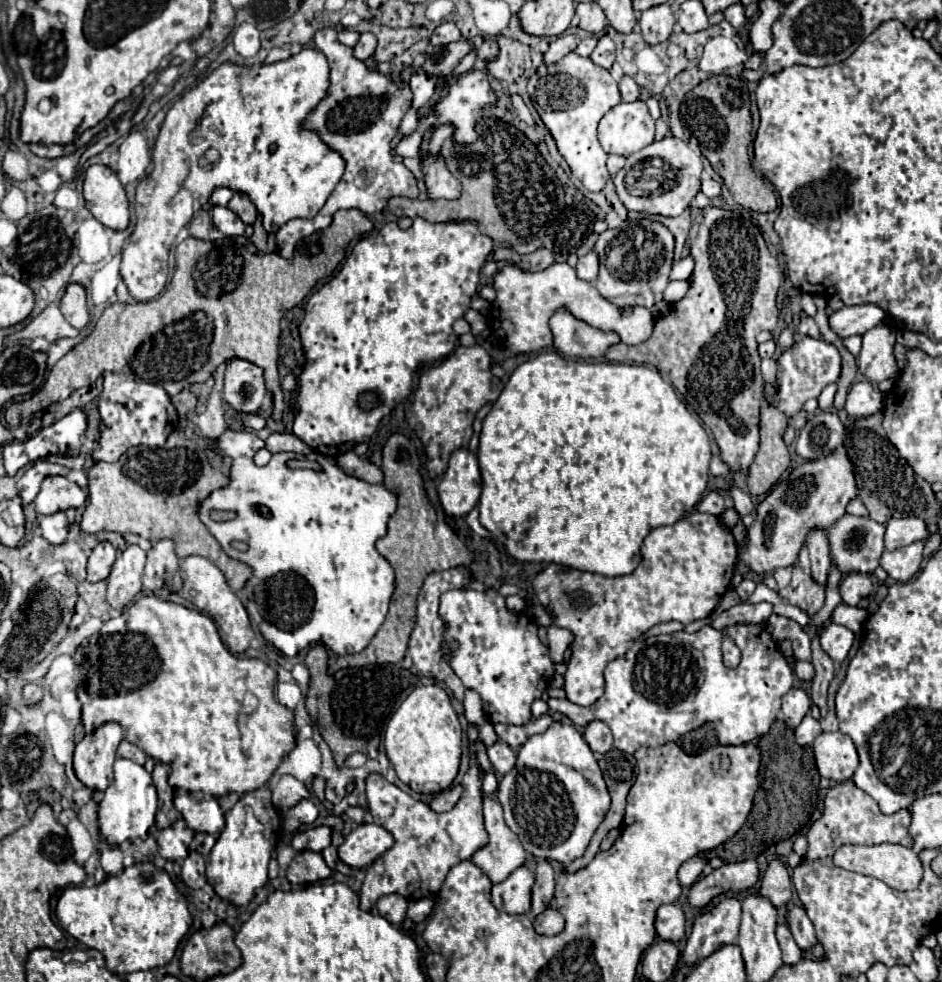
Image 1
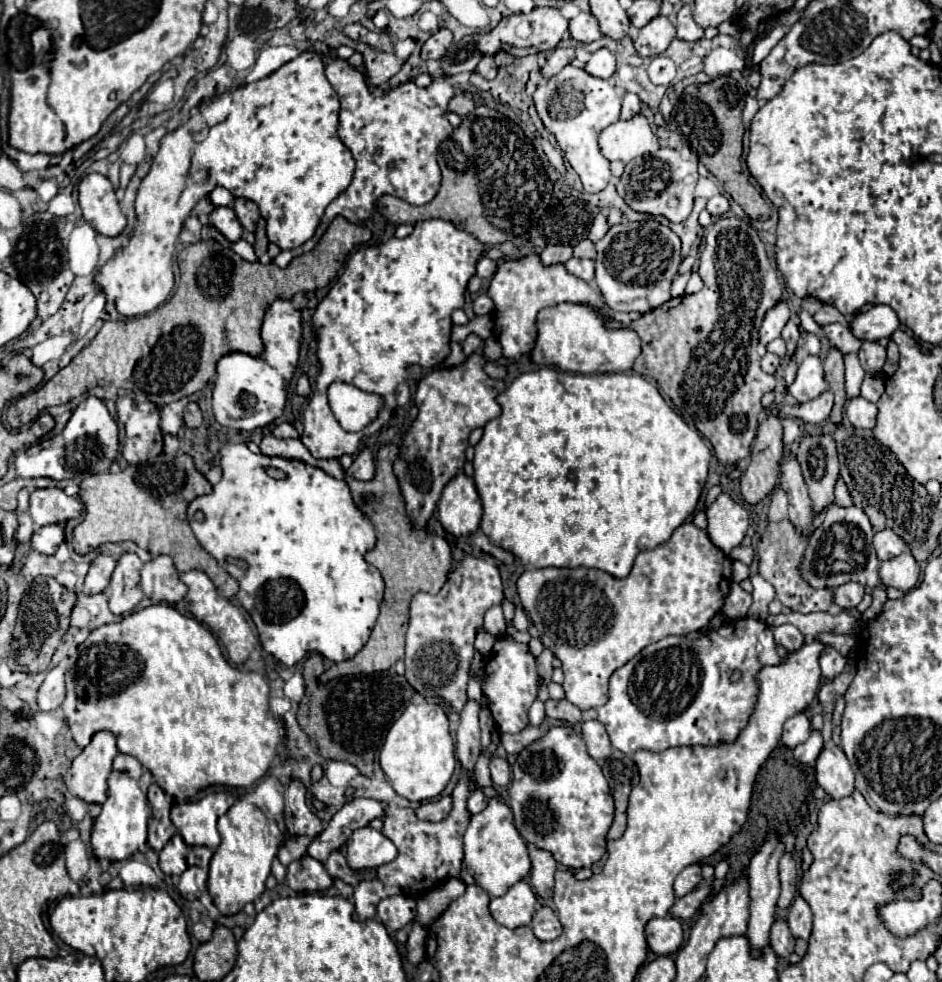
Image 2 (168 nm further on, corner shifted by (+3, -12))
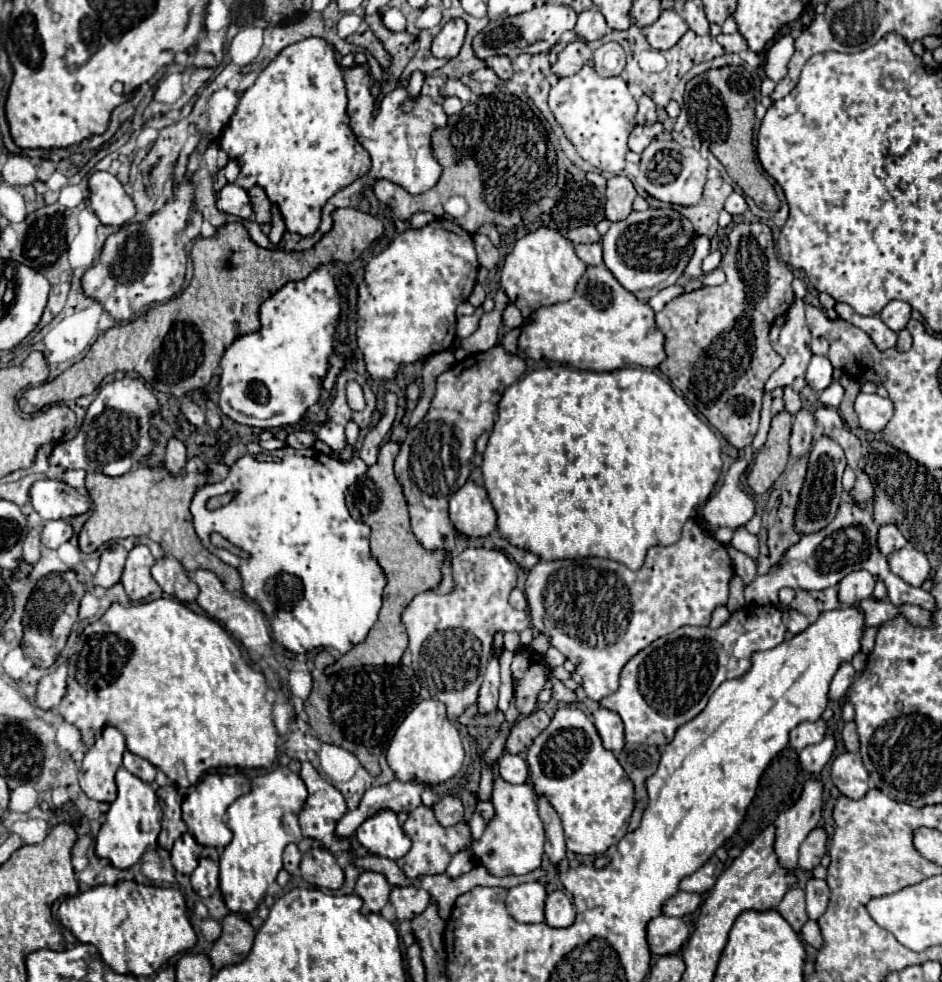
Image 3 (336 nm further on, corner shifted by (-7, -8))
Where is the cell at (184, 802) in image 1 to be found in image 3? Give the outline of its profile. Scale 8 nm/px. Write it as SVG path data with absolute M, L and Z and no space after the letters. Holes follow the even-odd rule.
M208 773L196 787L194 791L186 797L186 801L182 803L182 819L188 825L188 831L196 837L196 841L200 845L210 845L216 849L224 849L230 839L232 839L232 831L224 825L222 817L228 809L230 803L234 803L240 795L248 793L250 789L250 781L244 773Z

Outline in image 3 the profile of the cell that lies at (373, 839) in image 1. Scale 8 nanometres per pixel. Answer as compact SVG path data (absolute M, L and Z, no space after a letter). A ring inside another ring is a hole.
M380 809L372 817L368 817L358 829L356 837L362 847L366 847L370 853L388 857L388 859L400 859L410 851L410 837L402 831L402 825L398 823L398 817L392 809Z

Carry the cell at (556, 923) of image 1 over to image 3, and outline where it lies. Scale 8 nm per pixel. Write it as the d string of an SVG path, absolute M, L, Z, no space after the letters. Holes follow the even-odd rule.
M552 891L546 899L546 925L550 927L570 927L574 923L576 911L570 897L564 891Z

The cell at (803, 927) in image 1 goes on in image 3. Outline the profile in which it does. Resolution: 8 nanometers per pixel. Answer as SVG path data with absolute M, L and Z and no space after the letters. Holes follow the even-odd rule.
M808 879L806 883L806 911L810 919L820 919L828 907L830 889L826 879Z

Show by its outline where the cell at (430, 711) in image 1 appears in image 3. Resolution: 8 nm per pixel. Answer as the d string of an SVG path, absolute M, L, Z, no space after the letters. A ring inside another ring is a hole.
M436 699L420 701L412 713L402 721L396 729L394 739L386 751L386 761L390 769L396 773L396 779L402 783L416 779L432 785L440 785L452 779L464 761L464 747L458 735L456 725L452 725L446 717L446 707Z

